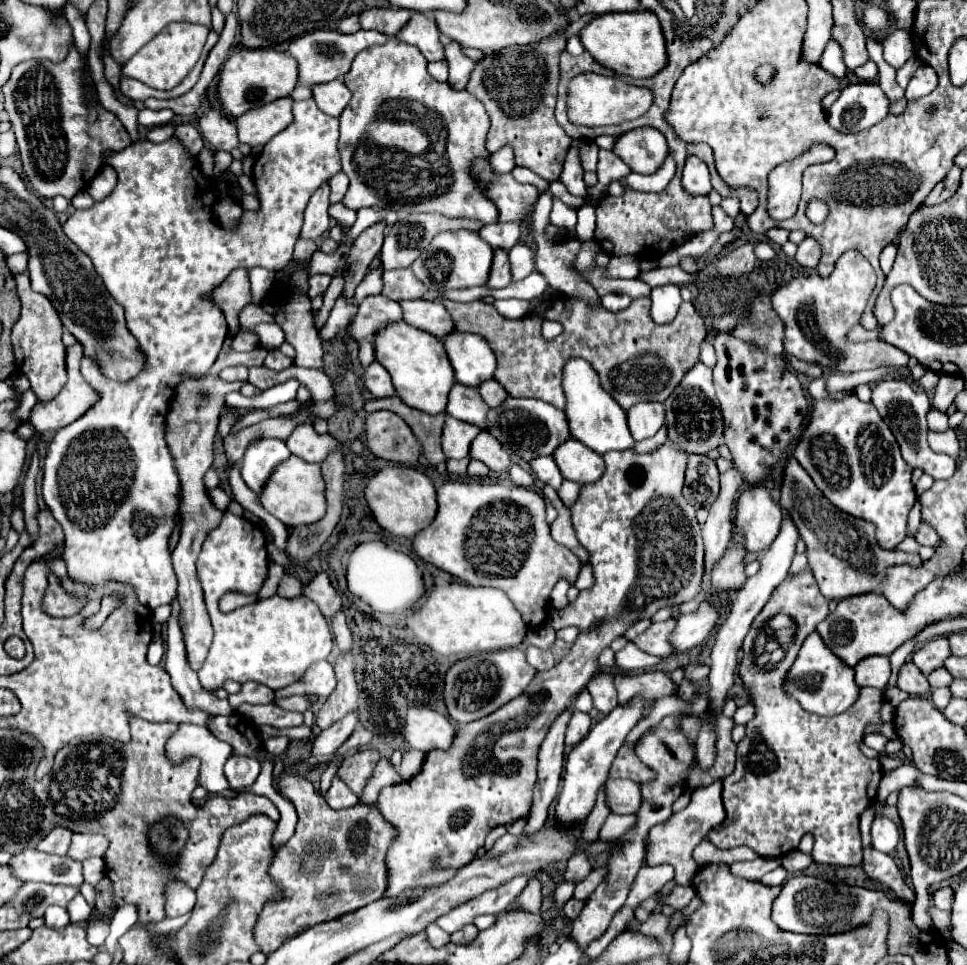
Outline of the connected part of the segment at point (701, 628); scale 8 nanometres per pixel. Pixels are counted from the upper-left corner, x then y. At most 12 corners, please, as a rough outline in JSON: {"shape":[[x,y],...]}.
{"shape":[[715,601],[679,613],[667,637],[673,653],[699,647],[713,631]]}

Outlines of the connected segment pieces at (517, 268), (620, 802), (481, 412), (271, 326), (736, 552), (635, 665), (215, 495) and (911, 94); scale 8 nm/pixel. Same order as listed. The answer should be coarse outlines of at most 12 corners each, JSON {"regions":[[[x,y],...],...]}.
{"regions":[[[521,225],[521,239],[509,251],[513,281],[525,279],[535,271],[533,249],[525,243],[531,235]],[[607,779],[611,813],[639,809],[639,785],[631,779]],[[455,383],[447,415],[487,431],[489,405],[477,389]],[[275,322],[260,323],[249,331],[266,350],[278,348],[285,334]],[[743,533],[731,538],[725,555],[713,565],[711,585],[741,589]],[[627,643],[615,653],[615,667],[623,671],[651,669],[661,661]],[[223,487],[211,489],[211,501],[227,509],[231,495]],[[921,65],[905,91],[907,99],[929,95],[937,73]]]}

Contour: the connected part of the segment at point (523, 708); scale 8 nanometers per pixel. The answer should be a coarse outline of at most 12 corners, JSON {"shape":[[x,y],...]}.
{"shape":[[689,453],[603,455],[569,507],[595,585],[523,695],[381,789],[385,897],[523,819],[537,751],[635,621],[697,597]]}

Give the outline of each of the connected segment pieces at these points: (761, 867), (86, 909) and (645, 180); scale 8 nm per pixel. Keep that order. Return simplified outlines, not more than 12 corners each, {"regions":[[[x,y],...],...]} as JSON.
{"regions":[[[759,857],[733,863],[731,871],[743,879],[759,881],[781,865],[779,859]],[[81,893],[68,904],[71,921],[86,922],[93,911]],[[669,161],[653,175],[629,173],[625,185],[633,191],[659,193],[675,175]]]}

